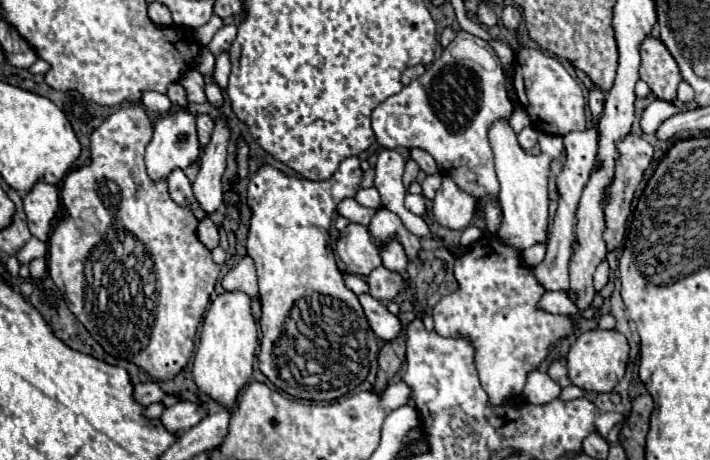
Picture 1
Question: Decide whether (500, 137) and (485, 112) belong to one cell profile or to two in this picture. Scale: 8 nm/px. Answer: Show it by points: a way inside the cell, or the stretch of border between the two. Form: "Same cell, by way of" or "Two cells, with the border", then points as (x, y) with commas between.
Two cells, with the border (498, 202), (500, 184), (495, 172), (494, 154), (488, 137), (488, 133), (489, 130), (493, 127), (493, 124), (497, 123), (499, 120), (509, 121)

